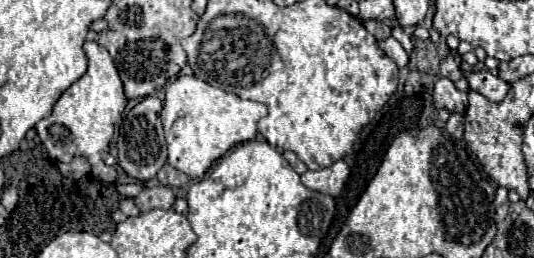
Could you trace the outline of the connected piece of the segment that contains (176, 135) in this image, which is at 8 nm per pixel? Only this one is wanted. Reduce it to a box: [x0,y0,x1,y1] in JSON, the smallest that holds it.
[161,75,267,179]

